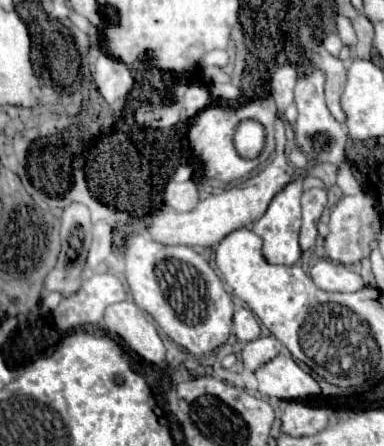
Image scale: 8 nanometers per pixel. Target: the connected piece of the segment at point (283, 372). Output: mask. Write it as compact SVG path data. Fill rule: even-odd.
M276 356L254 372L258 392L262 396L276 396L286 400L300 400L320 392L316 380L306 374L290 356Z

